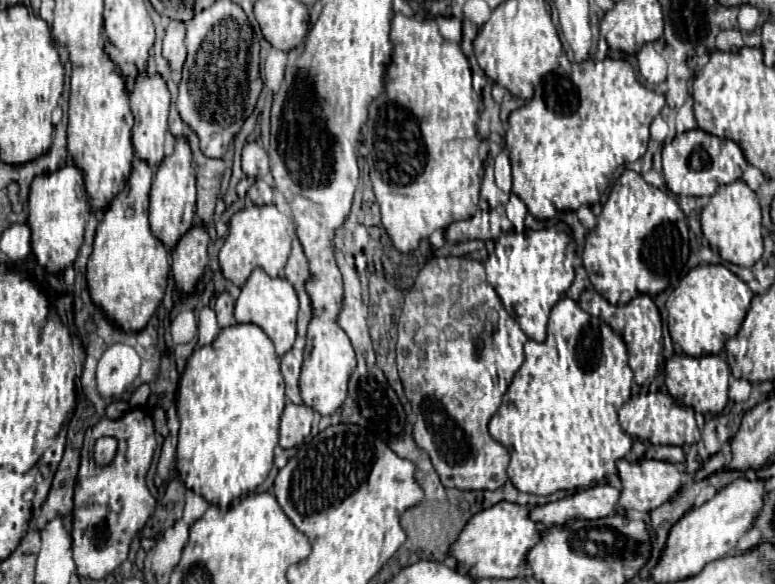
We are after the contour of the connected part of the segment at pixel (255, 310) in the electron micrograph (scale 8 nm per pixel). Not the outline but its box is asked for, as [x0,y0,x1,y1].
[234,269,298,357]

